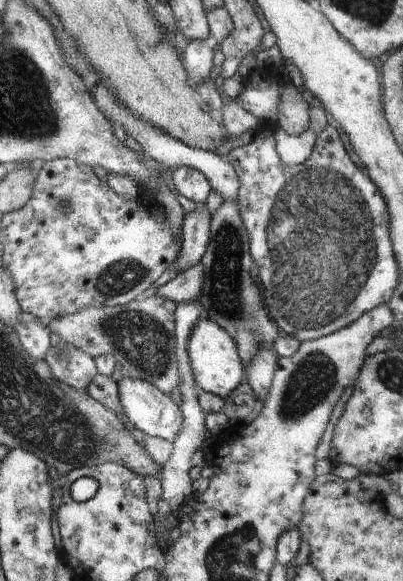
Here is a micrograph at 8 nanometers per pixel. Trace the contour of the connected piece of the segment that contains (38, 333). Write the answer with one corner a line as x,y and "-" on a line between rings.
24,311
21,319
21,325
18,325
17,329
24,346
36,361
46,361
53,339
49,322
27,311

